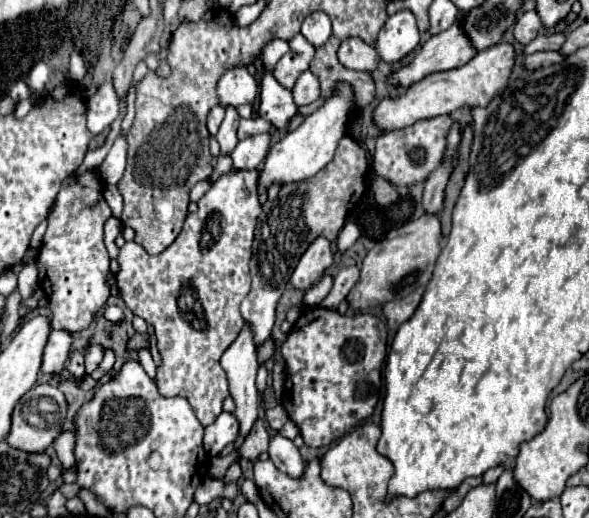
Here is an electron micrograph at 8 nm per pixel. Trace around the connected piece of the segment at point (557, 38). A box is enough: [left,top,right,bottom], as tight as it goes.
[524,31,566,55]

